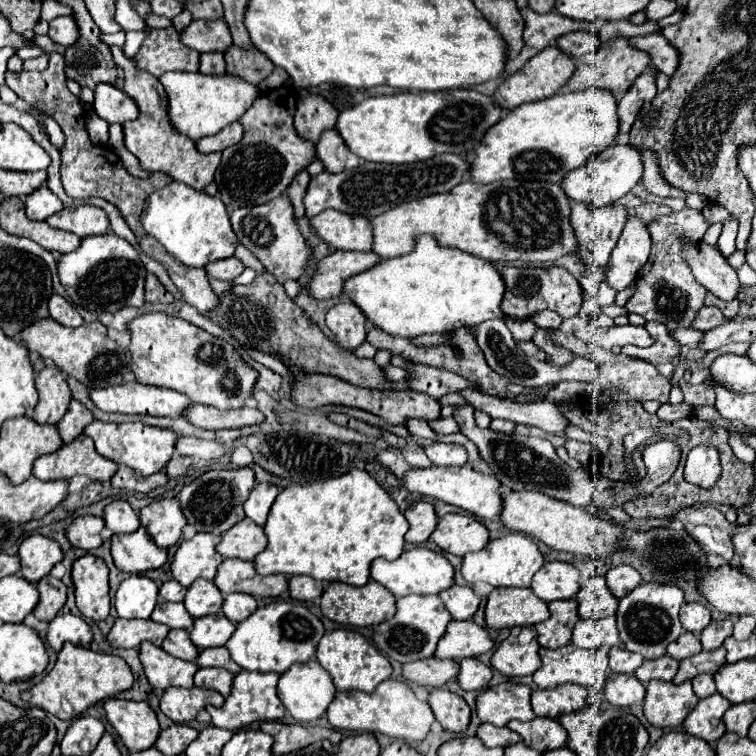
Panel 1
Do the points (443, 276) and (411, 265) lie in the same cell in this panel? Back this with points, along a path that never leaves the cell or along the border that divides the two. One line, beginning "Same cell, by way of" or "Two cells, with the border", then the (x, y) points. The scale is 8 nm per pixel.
Same cell, by way of (427, 272)

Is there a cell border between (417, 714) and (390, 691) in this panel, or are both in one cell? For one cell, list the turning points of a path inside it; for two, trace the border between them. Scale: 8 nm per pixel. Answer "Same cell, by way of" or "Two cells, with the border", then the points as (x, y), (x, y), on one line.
Same cell, by way of (418, 711)

